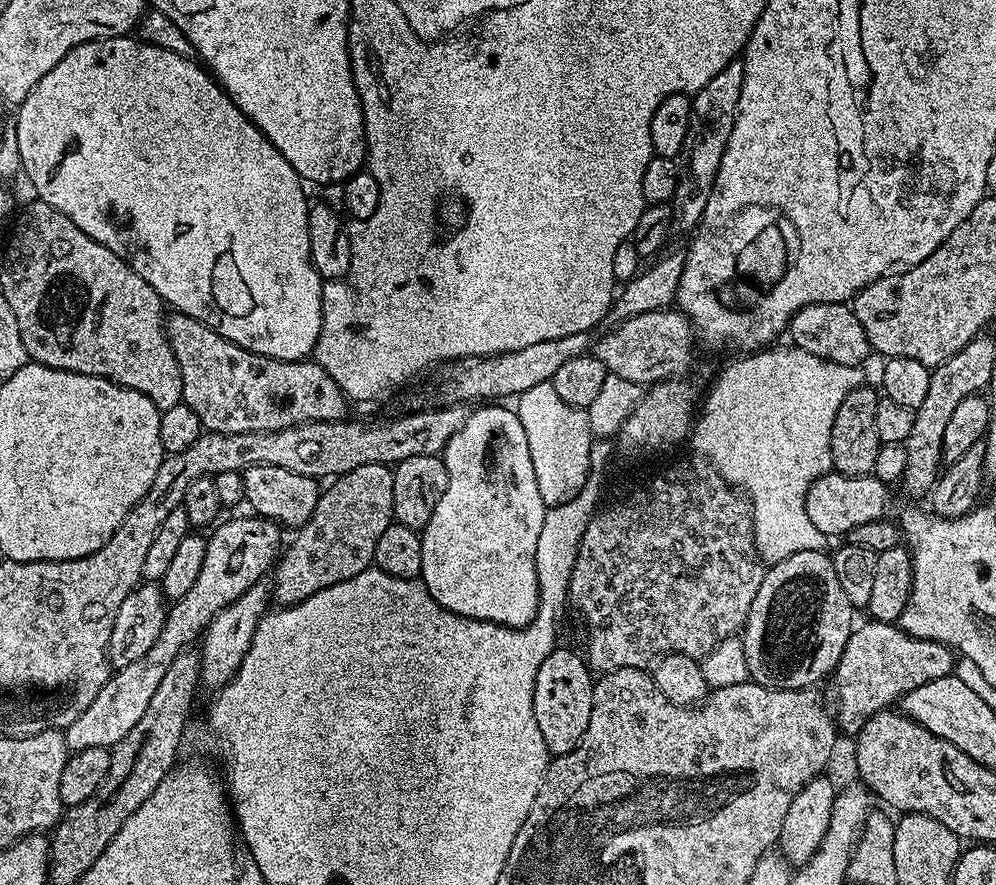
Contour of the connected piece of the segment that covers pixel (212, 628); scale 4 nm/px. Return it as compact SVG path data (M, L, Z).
M260 579L254 586L250 586L250 590L246 590L244 594L238 598L234 598L234 602L230 602L230 606L226 606L218 615L213 618L204 630L202 643L199 645L200 654L200 683L207 686L209 684L212 690L219 690L232 679L232 675L242 666L242 658L246 658L246 654L250 650L250 642L254 638L254 630L260 625L260 618L270 608L270 584L267 579Z

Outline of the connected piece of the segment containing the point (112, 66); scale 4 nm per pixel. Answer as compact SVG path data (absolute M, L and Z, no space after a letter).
M131 35L91 40L70 50L70 54L66 54L66 58L62 58L62 62L58 62L58 66L54 66L54 70L50 70L50 74L46 74L46 78L42 78L30 94L26 94L15 118L20 166L23 175L28 175L35 195L54 206L54 210L66 214L66 218L70 218L82 234L114 250L114 254L122 257L139 276L150 282L150 286L154 286L169 309L210 326L210 330L222 334L222 338L259 356L275 360L302 360L315 353L322 326L324 284L312 265L308 229L310 200L304 197L305 185L294 166L278 154L270 138L266 138L266 134L262 134L262 130L258 130L258 126L254 126L254 122L238 110L228 93L195 59L162 50L162 46L146 44Z

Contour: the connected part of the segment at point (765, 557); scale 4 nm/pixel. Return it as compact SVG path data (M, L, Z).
M768 346L763 350L756 350L745 355L743 359L748 364L748 368L740 368L740 384L724 384L724 392L716 392L716 428L718 428L716 448L712 448L712 452L703 457L715 466L718 474L722 474L724 481L746 497L752 510L752 537L756 543L756 550L760 554L761 561L768 566L777 564L782 558L790 558L790 554L798 554L802 550L821 550L825 547L826 537L822 534L822 530L818 530L818 526L810 522L810 514L806 514L806 494L819 476L829 475L833 471L830 434L834 426L834 414L838 414L838 406L842 406L846 394L850 394L850 390L859 388L865 383L863 367L835 364L795 346L776 347Z

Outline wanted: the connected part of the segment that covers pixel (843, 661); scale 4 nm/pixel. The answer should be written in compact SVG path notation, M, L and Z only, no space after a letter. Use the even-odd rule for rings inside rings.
M869 619L868 624L853 627L850 638L846 642L846 650L842 650L842 658L836 664L834 681L836 680L836 708L834 719L841 733L855 734L860 731L875 712L882 712L893 707L895 702L903 701L910 690L918 690L918 686L926 686L926 682L934 682L934 678L951 676L954 672L954 652L946 644L933 640L914 638L906 634L895 623L887 624L881 620Z

